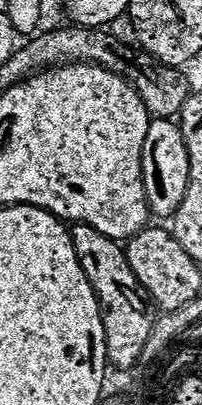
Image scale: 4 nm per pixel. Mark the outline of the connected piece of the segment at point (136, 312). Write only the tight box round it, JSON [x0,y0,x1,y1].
[70,223,156,371]

